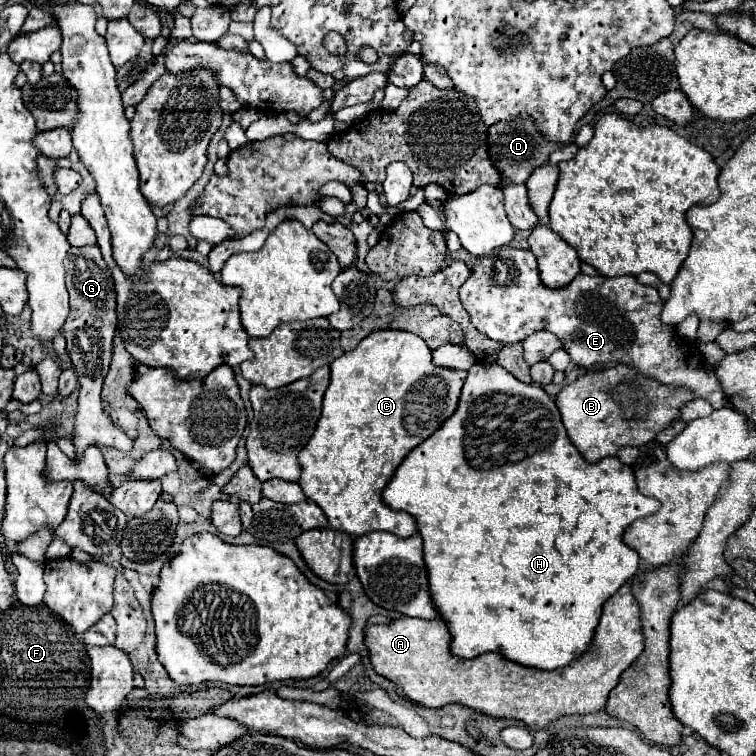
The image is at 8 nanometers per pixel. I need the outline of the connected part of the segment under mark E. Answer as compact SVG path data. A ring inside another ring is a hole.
M500 248L494 254L480 258L472 268L470 278L460 288L460 300L470 314L470 320L476 330L486 334L492 340L500 340L504 344L522 342L526 336L538 330L548 330L562 340L562 348L570 354L572 362L582 370L606 370L610 366L626 364L638 370L644 376L650 376L662 384L688 388L696 396L708 400L714 408L722 408L726 404L724 392L720 390L720 382L712 368L702 368L702 356L694 350L684 338L678 340L674 328L664 326L660 320L662 300L654 286L640 284L634 276L586 276L578 274L568 286L562 290L550 290L540 282L540 272L536 258L530 250L516 250L516 248Z

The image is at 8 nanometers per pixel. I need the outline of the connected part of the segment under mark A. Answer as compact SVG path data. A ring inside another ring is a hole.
M624 584L604 604L600 624L596 628L592 648L560 670L536 670L508 658L488 652L474 660L450 654L452 634L444 620L398 618L390 624L370 626L364 644L368 648L374 670L396 684L398 694L426 708L442 708L446 704L464 704L492 718L512 718L526 724L528 730L542 730L546 724L564 714L592 714L606 706L606 696L618 684L620 674L644 650L644 632L640 606Z

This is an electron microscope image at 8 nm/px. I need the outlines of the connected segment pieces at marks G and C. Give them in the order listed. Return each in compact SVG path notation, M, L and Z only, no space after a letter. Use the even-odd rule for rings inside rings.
M84 246L84 248L70 248L64 260L66 266L66 288L70 294L70 314L64 324L64 338L66 350L74 364L80 382L80 398L78 398L78 412L76 412L76 432L74 432L74 448L76 458L80 460L82 452L94 443L103 443L122 452L130 452L132 440L128 438L118 426L102 410L102 384L108 374L110 358L112 358L112 338L116 332L118 316L116 316L116 290L114 280L108 264L104 262L98 246Z
M376 330L352 352L342 354L330 364L330 384L324 394L318 426L310 442L298 454L298 462L302 464L298 484L304 494L324 510L330 528L350 536L364 536L374 530L386 530L402 538L416 534L416 520L402 510L388 508L382 500L382 490L402 460L456 412L466 374L466 370L436 366L426 342L406 330Z

